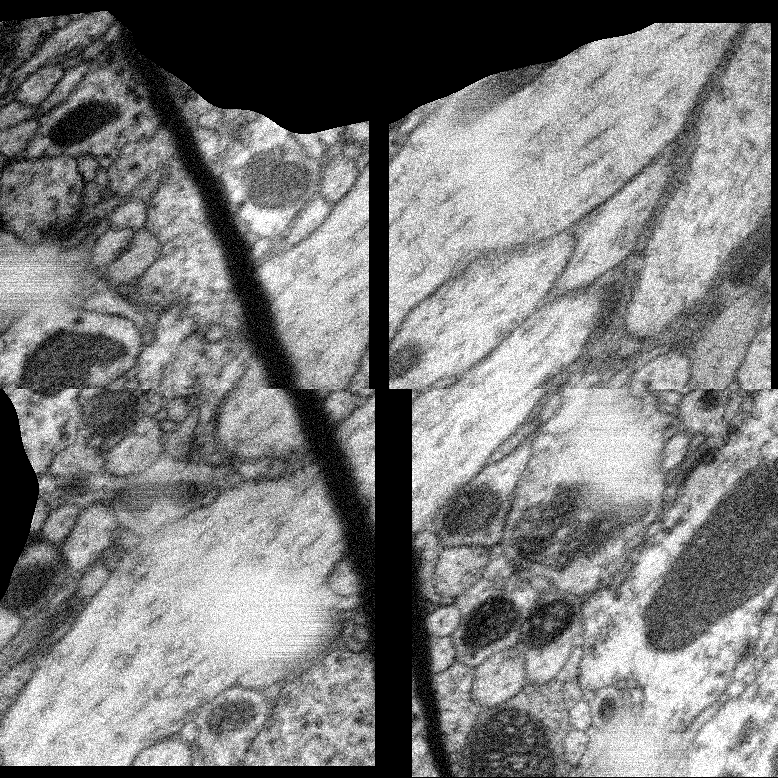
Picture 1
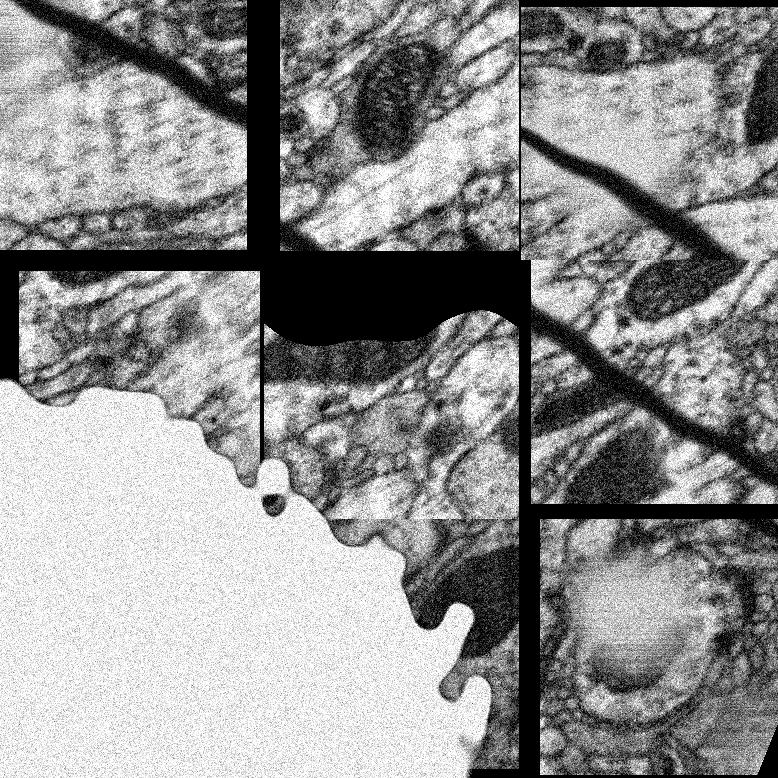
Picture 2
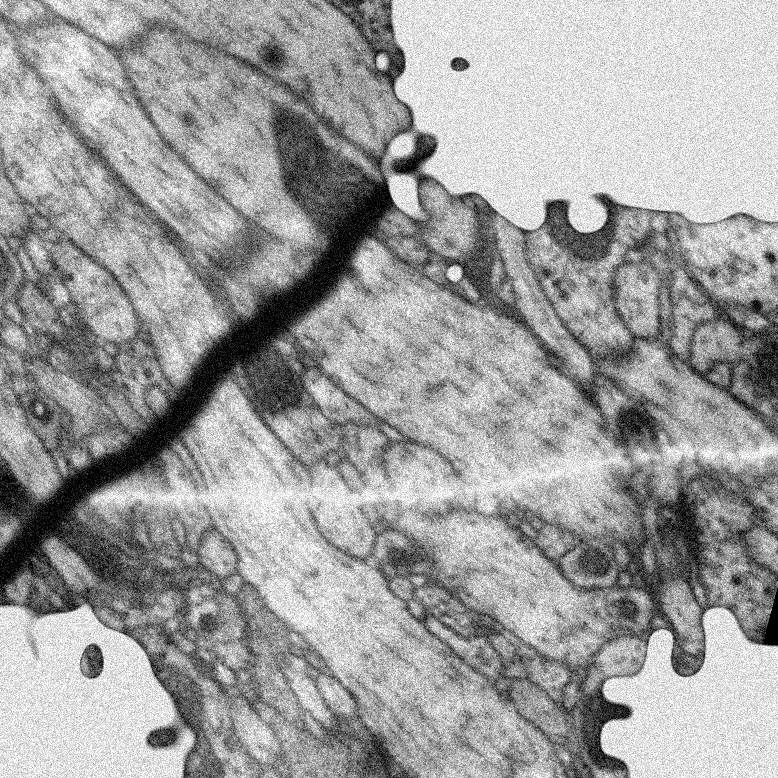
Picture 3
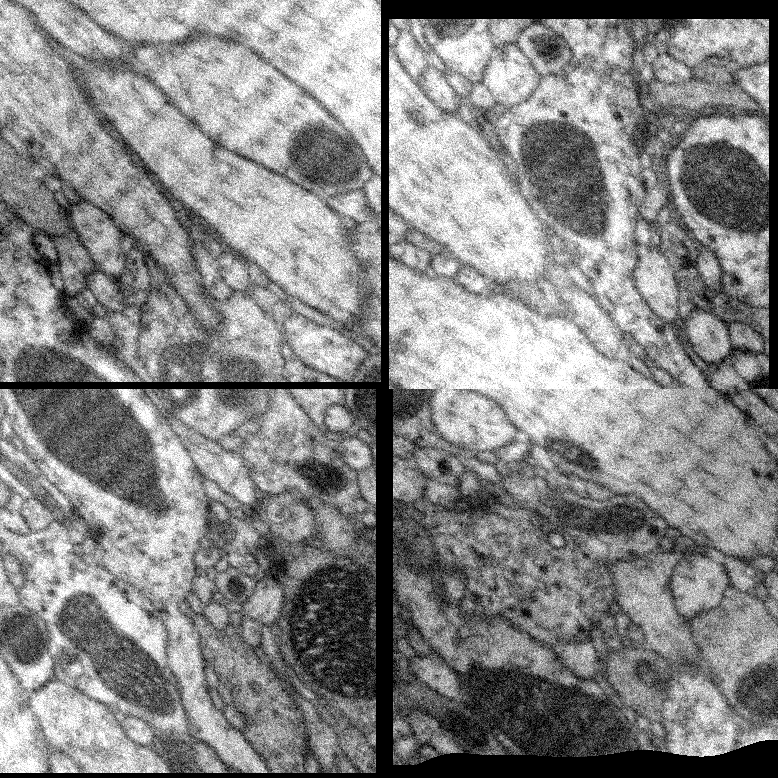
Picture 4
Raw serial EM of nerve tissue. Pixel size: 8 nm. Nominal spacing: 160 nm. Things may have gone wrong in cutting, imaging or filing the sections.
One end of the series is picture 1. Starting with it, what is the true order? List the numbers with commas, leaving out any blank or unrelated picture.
1, 4, 2, 3

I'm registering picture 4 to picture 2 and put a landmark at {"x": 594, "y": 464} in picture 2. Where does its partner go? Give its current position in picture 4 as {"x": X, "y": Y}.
{"x": 48, "y": 417}

